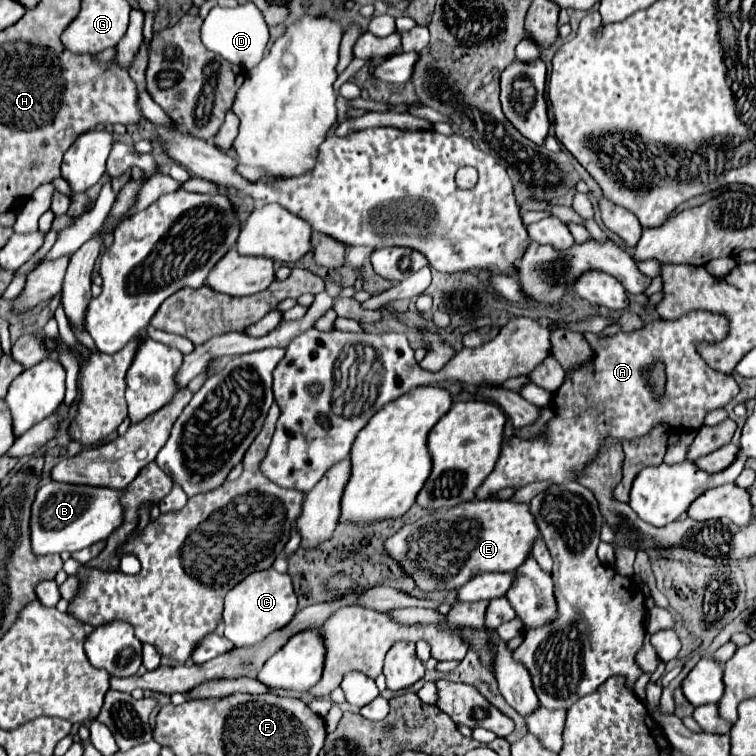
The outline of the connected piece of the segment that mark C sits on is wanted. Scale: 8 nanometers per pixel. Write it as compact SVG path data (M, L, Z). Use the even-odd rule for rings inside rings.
M274 569L250 573L234 589L228 591L224 601L224 637L228 637L236 647L250 647L260 643L272 631L286 627L296 613L296 595L288 575L282 575Z

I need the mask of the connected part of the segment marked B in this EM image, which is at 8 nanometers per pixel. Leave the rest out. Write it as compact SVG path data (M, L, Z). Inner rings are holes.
M48 483L38 489L32 503L30 517L30 545L36 555L50 555L62 551L80 551L92 543L106 539L122 523L122 505L120 495L124 491L66 485L66 483Z

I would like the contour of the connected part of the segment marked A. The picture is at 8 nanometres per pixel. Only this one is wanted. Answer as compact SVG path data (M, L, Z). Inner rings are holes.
M696 309L678 319L648 321L628 333L584 333L592 355L572 371L566 371L562 387L554 393L554 415L546 423L544 433L530 439L516 435L508 441L504 439L496 467L476 491L476 497L488 499L504 487L520 489L536 481L576 481L586 465L598 457L606 439L616 439L618 443L634 441L658 425L668 425L674 433L698 431L704 425L706 413L726 407L740 393L730 373L710 369L698 353L700 343L722 341L730 331L728 323L724 313ZM656 363L664 363L664 393L656 393L650 379Z

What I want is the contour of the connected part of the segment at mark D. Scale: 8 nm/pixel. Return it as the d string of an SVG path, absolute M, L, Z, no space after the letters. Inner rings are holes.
M244 3L244 5L234 8L214 7L214 9L210 9L208 17L204 19L202 43L210 51L224 57L226 61L242 67L244 71L250 71L264 57L264 49L268 43L268 25L260 13L260 9L254 3ZM244 17L252 17L252 19L244 19Z

